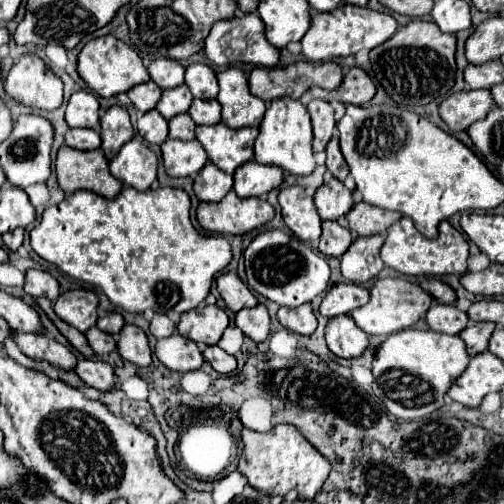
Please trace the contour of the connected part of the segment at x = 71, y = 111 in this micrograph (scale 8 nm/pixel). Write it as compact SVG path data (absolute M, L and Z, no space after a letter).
M79 90L69 98L65 120L71 128L99 128L99 100L95 94Z

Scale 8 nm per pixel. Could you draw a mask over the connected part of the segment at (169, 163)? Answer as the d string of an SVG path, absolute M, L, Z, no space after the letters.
M165 140L161 152L169 176L193 176L207 164L207 152L197 140Z

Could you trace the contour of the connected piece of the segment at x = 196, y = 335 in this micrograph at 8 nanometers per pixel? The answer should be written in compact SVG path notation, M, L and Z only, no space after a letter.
M213 304L213 306L195 308L191 312L185 312L181 316L181 322L177 324L177 332L197 344L209 346L221 340L227 324L229 324L229 318L225 310Z

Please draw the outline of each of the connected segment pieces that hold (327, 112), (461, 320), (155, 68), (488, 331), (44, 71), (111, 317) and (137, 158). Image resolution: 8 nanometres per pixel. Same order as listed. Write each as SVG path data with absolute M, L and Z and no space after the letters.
M311 100L307 104L307 110L313 120L313 152L323 152L325 146L329 144L333 130L335 130L335 118L333 118L333 108L325 100Z
M433 304L425 320L431 330L443 334L459 334L469 324L467 312L457 310L455 304Z
M157 58L149 64L149 76L151 80L161 88L161 90L167 90L167 88L175 88L179 84L183 84L183 74L185 74L185 68L177 62L177 60L169 60L169 58Z
M471 322L459 336L467 344L467 354L473 358L483 352L489 344L489 338L495 330L493 322Z
M33 54L21 56L13 64L5 82L5 92L29 108L55 110L63 104L61 78Z
M107 312L105 316L101 316L101 318L99 318L97 328L101 328L103 332L107 332L107 334L115 336L115 334L119 334L119 332L121 332L123 324L125 324L125 320L123 320L123 316L121 316L119 312Z
M133 138L111 162L111 174L133 188L149 190L157 178L157 156L141 140Z

